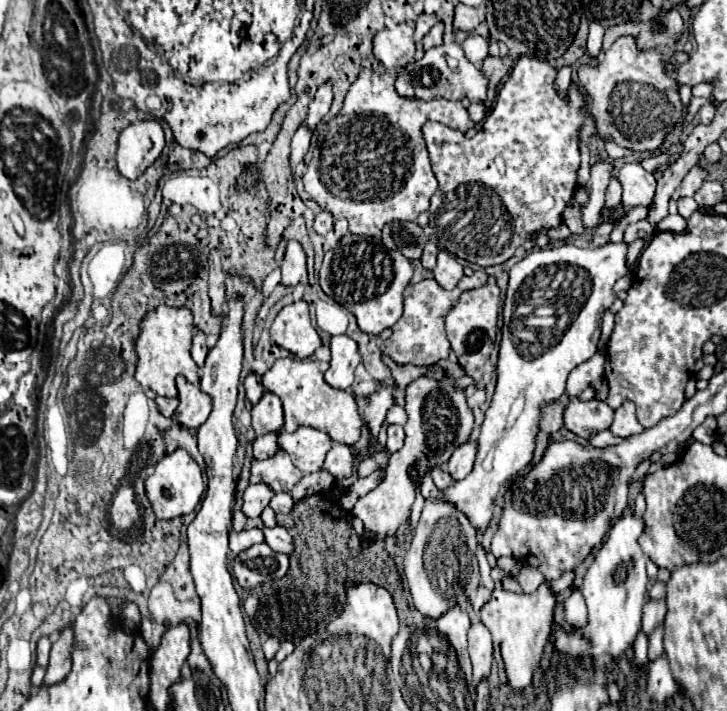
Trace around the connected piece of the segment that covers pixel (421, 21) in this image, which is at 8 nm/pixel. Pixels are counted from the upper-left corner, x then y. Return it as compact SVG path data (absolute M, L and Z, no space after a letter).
M422 13L418 19L416 19L416 33L414 33L414 39L416 41L422 41L422 37L430 31L432 25L436 25L438 19L436 15L428 15L428 13Z

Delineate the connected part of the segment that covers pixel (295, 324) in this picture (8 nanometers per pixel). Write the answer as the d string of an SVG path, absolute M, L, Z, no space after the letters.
M296 301L292 305L286 305L276 315L270 327L270 335L280 347L288 349L300 359L310 357L322 345L318 331L310 323L306 301Z

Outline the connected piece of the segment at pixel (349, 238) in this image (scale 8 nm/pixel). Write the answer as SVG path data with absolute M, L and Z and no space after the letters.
M344 235L338 243L338 247L330 249L324 255L324 263L320 267L320 285L324 289L324 293L328 297L332 297L336 303L340 303L342 307L346 307L348 311L352 311L358 319L358 327L370 335L380 335L384 329L392 327L400 315L402 315L402 293L408 287L412 279L412 265L410 261L400 255L398 251L392 251L392 255L384 249L382 241L374 241L368 237L360 237L360 235Z

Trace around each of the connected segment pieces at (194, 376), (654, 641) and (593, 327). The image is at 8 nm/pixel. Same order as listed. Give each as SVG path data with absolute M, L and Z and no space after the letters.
M160 305L156 311L148 313L142 321L142 331L136 339L138 367L136 379L140 385L150 387L156 395L162 397L178 397L176 391L176 375L184 375L190 383L198 381L198 365L190 355L192 347L192 313L188 309L174 309L168 305Z
M658 625L652 635L648 637L648 659L658 659L662 653L664 653L664 647L662 647L662 639L664 639L664 626Z
M606 243L604 247L596 249L582 249L576 245L540 249L532 251L510 269L510 285L502 313L504 325L500 357L496 365L498 383L482 423L482 433L478 437L478 457L472 473L462 481L454 481L444 491L444 499L452 501L462 513L466 513L480 533L486 533L494 519L494 501L498 491L532 465L542 409L564 395L570 371L586 363L596 353L602 331L602 313L614 301L612 287L618 277L628 273L630 269L626 267L626 243Z

